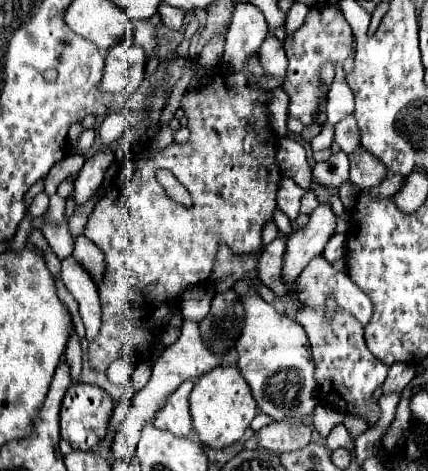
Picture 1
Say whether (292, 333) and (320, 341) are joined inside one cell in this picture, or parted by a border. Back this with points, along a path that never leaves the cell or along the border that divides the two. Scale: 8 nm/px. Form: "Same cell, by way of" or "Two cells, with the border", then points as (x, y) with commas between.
Two cells, with the border (293, 314), (295, 321), (300, 326), (303, 326), (310, 343), (320, 402)

